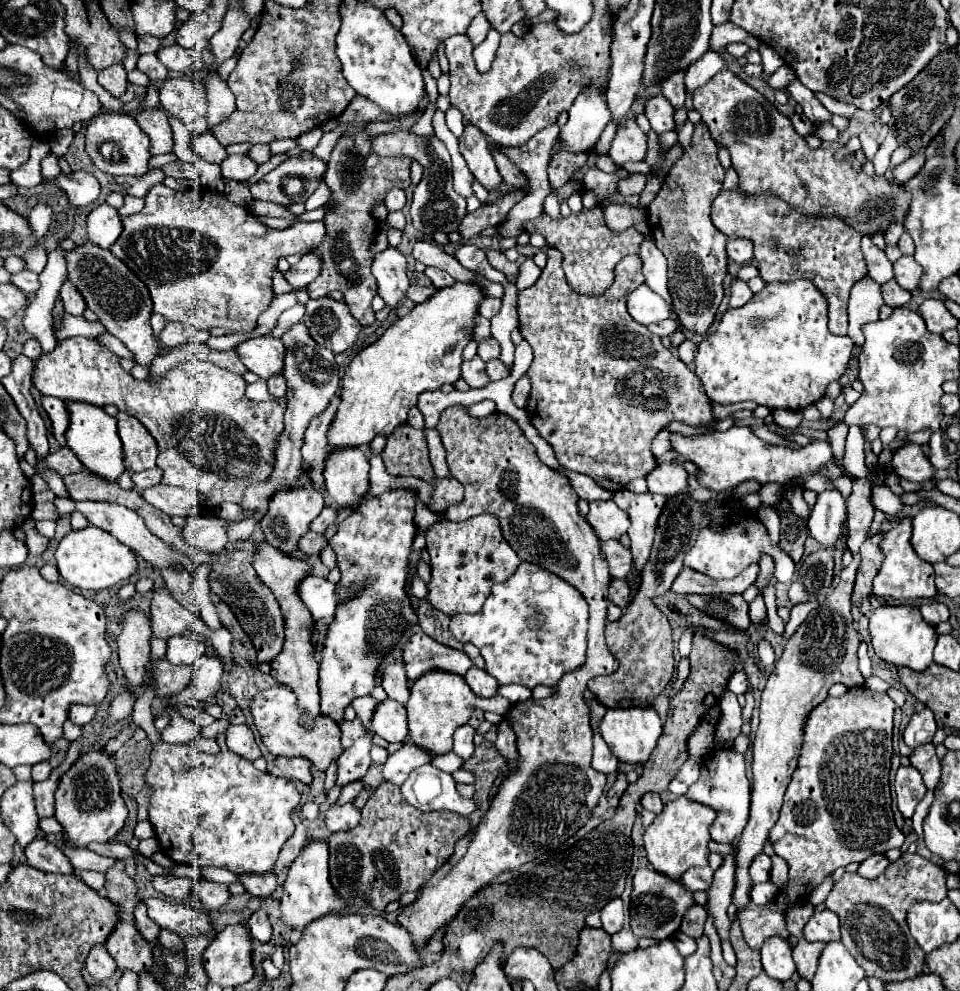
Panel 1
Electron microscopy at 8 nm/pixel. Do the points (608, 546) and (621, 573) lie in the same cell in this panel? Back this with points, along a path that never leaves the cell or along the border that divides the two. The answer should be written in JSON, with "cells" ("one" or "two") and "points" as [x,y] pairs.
{"cells":"one","points":[[613,560]]}

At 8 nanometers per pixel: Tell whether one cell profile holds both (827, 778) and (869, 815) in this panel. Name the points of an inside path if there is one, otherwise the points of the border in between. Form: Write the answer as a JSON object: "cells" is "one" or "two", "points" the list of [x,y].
{"cells":"one","points":[[849,797]]}

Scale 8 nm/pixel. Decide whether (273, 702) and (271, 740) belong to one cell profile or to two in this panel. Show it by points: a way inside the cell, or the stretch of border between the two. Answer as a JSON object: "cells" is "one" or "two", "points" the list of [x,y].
{"cells":"one","points":[[284,722]]}

